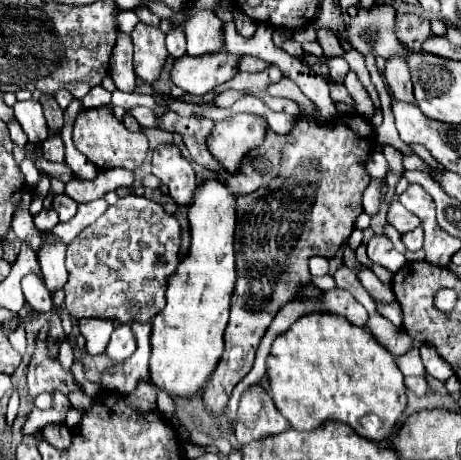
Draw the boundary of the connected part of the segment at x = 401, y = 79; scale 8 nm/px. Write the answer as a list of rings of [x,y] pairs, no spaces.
[[[391,57],[391,59],[387,59],[385,81],[389,85],[389,91],[391,91],[393,99],[405,101],[405,103],[415,103],[409,67],[405,67],[405,59],[403,57]]]

